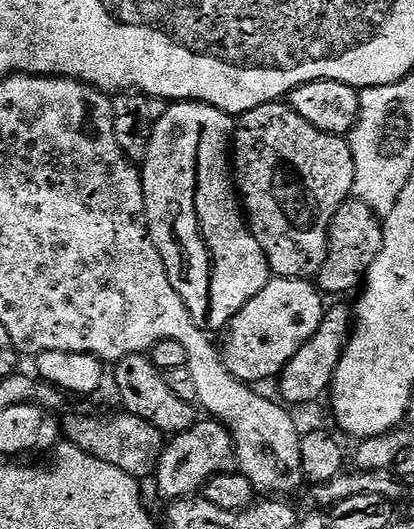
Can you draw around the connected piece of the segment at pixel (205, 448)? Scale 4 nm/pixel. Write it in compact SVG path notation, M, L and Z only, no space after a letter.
M211 417L201 418L188 431L171 436L160 452L154 480L165 500L182 499L203 492L204 486L223 471L237 470L236 453L232 449L232 437L227 427Z

